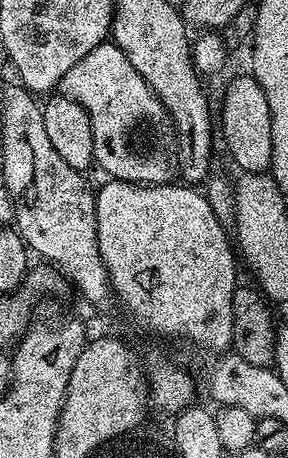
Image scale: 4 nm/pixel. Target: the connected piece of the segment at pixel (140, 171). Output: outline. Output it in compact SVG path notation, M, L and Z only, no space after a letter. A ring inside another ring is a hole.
M103 42L95 46L88 54L84 54L84 58L80 58L80 62L76 62L72 66L72 70L68 70L68 74L64 74L64 78L59 82L57 91L63 96L72 98L80 106L84 106L84 110L90 116L92 122L92 134L94 135L94 164L102 167L107 177L123 180L124 182L132 182L133 184L169 184L176 176L176 137L174 135L174 125L170 123L170 116L166 113L166 107L160 102L158 95L151 90L148 82L144 82L144 78L140 78L140 74L136 74L136 70L132 66L132 62L128 62L128 58L122 51L118 49L118 45L113 42Z

